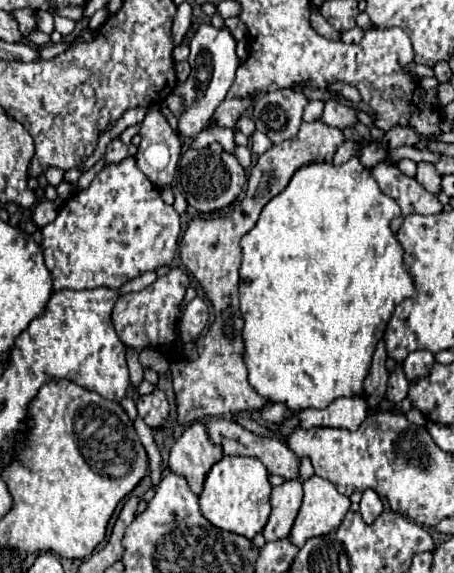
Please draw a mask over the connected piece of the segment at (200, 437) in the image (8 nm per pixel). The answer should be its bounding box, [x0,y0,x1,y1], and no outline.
[170,421,222,495]

